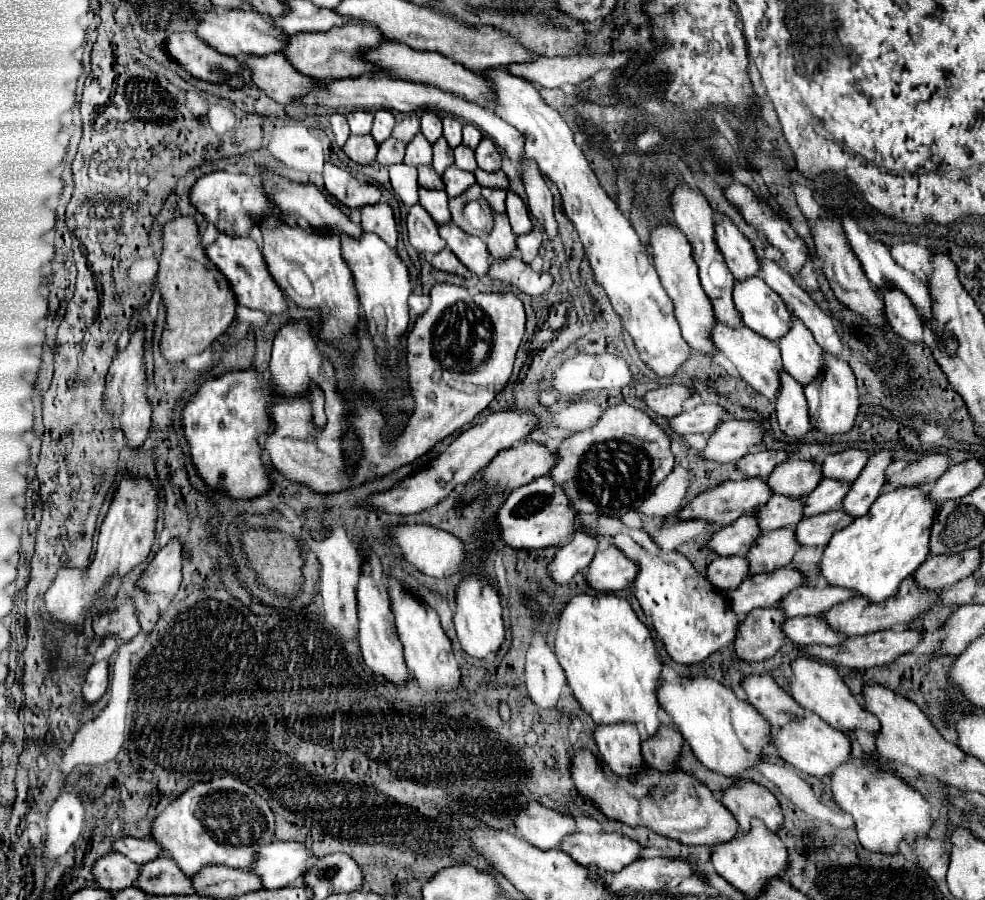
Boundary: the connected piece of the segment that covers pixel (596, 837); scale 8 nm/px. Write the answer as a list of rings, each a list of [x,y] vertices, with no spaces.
[[[572,834],[562,850],[584,866],[598,866],[602,872],[620,872],[642,856],[642,846],[620,834]]]

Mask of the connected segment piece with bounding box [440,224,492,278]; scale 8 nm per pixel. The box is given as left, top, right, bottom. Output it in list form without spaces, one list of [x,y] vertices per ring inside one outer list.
[[[456,224],[442,226],[440,236],[446,240],[448,248],[458,256],[458,260],[470,272],[474,272],[478,278],[484,278],[488,274],[492,258],[490,258],[490,252],[488,252],[486,244],[480,238],[474,238],[474,236],[466,234]]]

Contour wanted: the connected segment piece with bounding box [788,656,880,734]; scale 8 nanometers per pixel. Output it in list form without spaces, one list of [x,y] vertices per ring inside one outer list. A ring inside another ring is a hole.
[[[798,656],[792,664],[792,680],[788,684],[788,692],[790,696],[806,710],[806,712],[814,712],[818,714],[822,720],[826,720],[830,726],[838,728],[838,730],[866,730],[870,734],[878,732],[880,724],[878,720],[864,712],[864,708],[854,700],[852,692],[848,690],[848,686],[844,684],[844,680],[840,678],[840,674],[836,672],[834,666],[824,664],[816,658],[808,658],[808,656]]]

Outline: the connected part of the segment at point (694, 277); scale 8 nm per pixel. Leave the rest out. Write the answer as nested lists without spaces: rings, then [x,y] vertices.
[[[660,222],[652,228],[650,232],[650,248],[656,264],[656,272],[662,280],[662,286],[666,288],[666,294],[674,302],[676,318],[682,328],[682,338],[688,342],[690,348],[704,352],[704,354],[714,354],[714,346],[710,342],[710,330],[714,326],[714,312],[710,306],[710,300],[706,298],[700,280],[698,280],[698,266],[692,258],[692,246],[684,238],[682,230],[678,230],[672,222]]]

